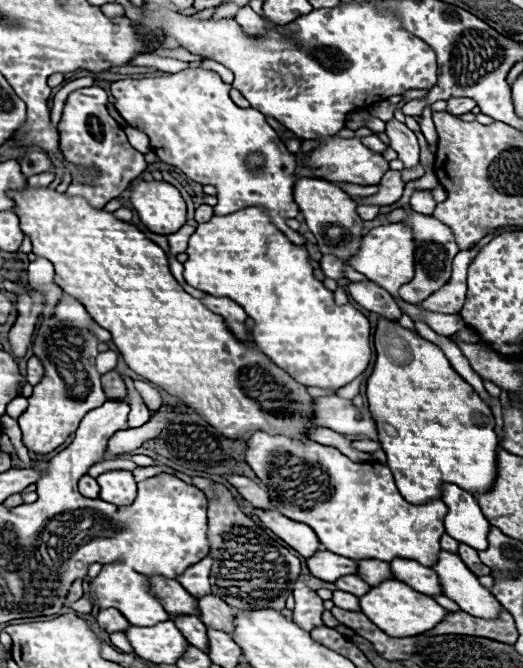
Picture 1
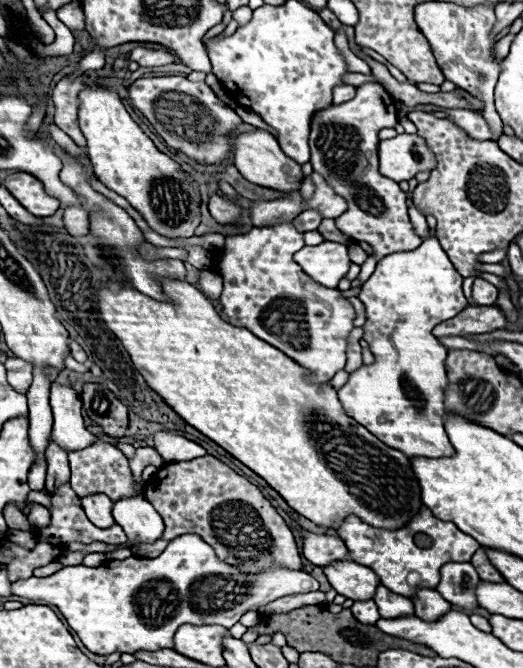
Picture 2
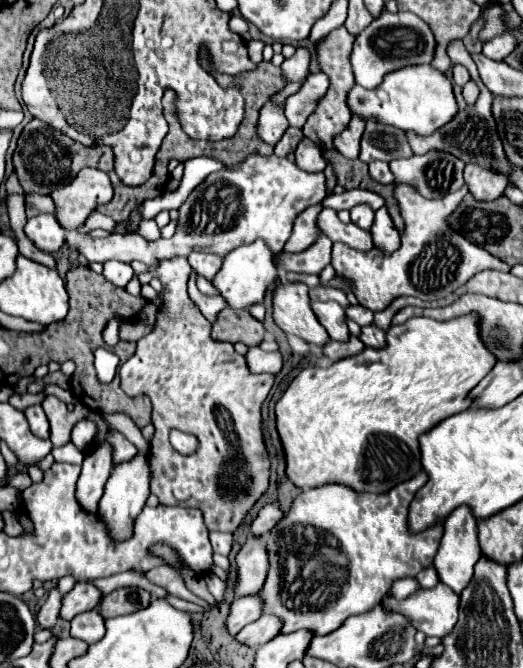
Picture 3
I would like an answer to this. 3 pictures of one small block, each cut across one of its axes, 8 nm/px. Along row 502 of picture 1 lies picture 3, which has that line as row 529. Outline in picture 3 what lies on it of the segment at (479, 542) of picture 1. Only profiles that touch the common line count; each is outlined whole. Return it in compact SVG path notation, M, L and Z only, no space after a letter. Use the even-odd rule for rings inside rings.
M456 508L444 522L444 536L442 536L442 542L440 542L440 548L438 548L438 554L434 558L434 566L438 570L438 576L440 576L440 582L444 582L446 586L450 586L456 594L460 594L472 574L474 574L474 564L478 562L478 558L482 556L480 552L480 544L478 544L478 532L476 532L476 516L472 516L472 510L470 508Z

